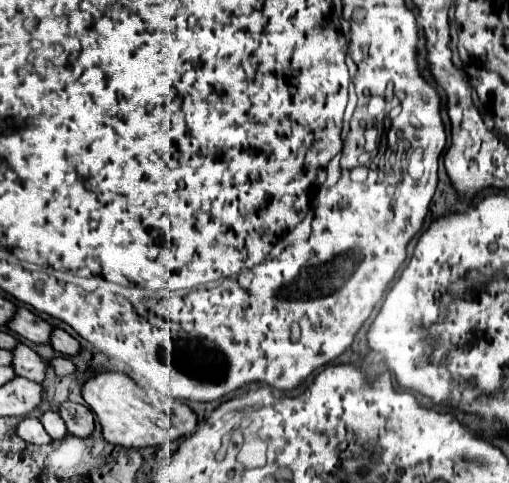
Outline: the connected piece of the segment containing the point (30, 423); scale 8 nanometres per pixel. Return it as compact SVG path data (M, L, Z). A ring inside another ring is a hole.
M25 418L19 428L17 428L17 434L25 440L25 442L31 442L31 444L51 444L53 438L45 432L43 424L37 420L37 418Z

